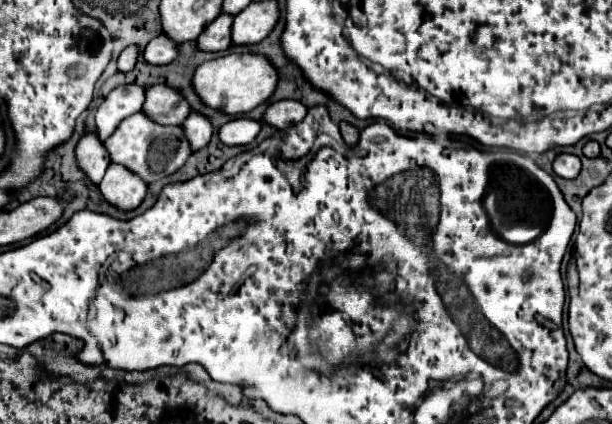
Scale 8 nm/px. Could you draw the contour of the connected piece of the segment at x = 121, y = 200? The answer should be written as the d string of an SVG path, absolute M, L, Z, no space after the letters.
M109 165L103 181L99 183L99 191L107 203L111 203L119 211L133 211L141 205L147 185L127 171L121 165Z

